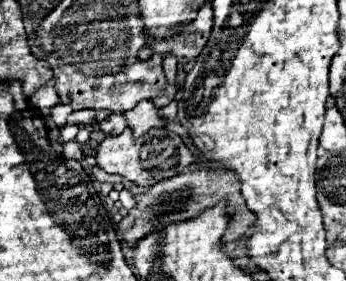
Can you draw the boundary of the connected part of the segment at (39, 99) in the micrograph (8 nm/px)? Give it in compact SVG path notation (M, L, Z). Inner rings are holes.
M45 84L43 88L39 88L39 90L31 96L29 104L31 104L35 110L39 110L39 114L49 116L49 110L51 110L55 104L59 104L59 96L57 96L57 92L53 90L53 84Z

